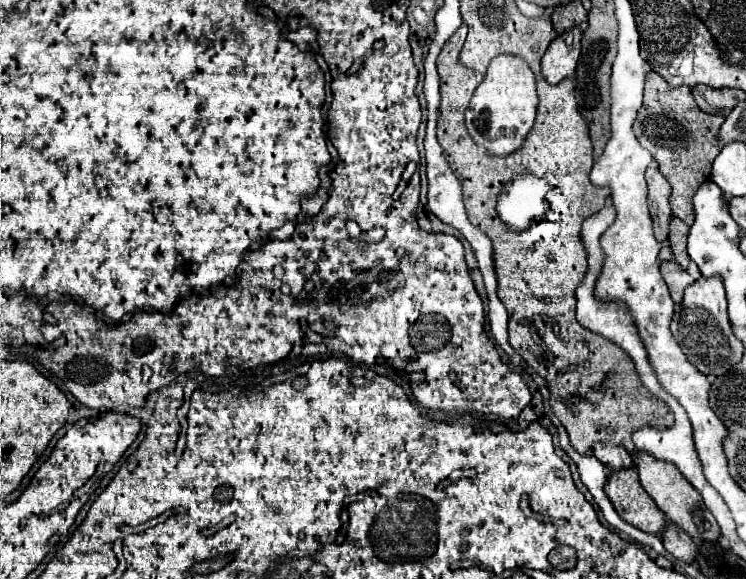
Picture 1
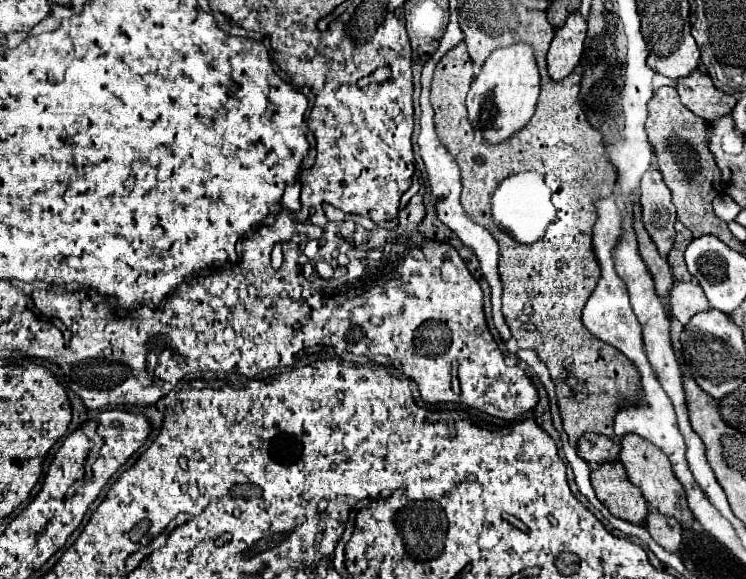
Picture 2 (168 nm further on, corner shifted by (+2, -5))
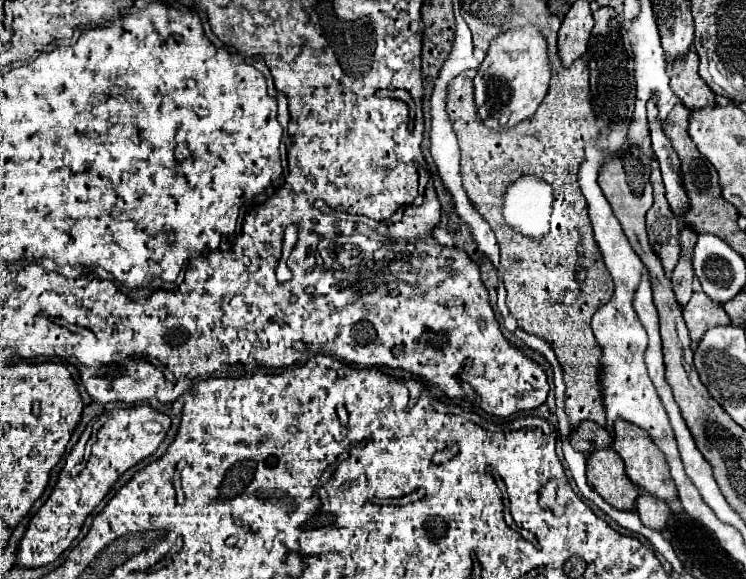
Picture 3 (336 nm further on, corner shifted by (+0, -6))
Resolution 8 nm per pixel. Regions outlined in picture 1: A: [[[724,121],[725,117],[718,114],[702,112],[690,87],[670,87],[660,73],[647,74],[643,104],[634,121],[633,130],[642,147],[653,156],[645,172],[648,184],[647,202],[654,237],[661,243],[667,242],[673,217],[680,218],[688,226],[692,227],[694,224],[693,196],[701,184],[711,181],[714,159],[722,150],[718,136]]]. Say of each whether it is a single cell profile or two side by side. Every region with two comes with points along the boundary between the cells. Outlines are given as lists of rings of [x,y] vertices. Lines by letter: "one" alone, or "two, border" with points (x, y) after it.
A: two, border (653, 158), (661, 175), (670, 186), (669, 204), (673, 216)

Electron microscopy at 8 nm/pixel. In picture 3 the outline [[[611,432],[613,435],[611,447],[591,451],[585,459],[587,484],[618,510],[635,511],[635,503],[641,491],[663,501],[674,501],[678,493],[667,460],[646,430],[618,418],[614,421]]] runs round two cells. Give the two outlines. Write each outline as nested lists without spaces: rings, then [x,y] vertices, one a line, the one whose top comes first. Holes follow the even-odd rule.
[[[618,418],[614,421],[611,432],[613,435],[611,447],[622,457],[628,478],[641,491],[648,492],[663,501],[674,501],[678,493],[672,475],[670,475],[667,460],[664,457],[664,453],[656,447],[652,438],[646,433],[646,430],[622,418]]]
[[[612,447],[591,451],[585,459],[587,484],[618,510],[635,511],[639,489],[628,478],[624,461]]]

